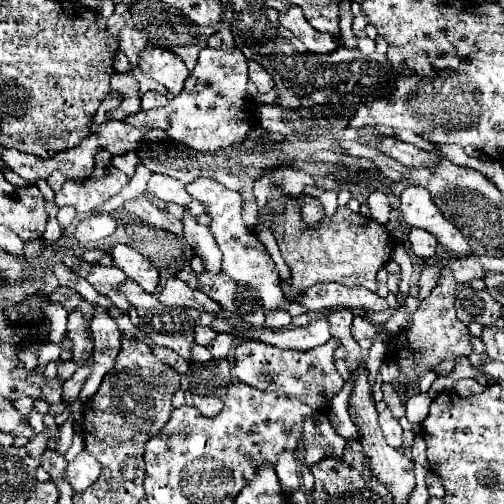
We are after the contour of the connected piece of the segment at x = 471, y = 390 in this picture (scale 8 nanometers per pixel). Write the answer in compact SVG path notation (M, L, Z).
M459 380L453 386L453 392L459 396L471 396L471 394L479 394L483 390L485 390L485 386L481 386L477 380Z

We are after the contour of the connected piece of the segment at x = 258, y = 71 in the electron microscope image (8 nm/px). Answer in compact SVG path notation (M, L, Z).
M249 60L249 80L257 86L257 90L263 94L263 92L269 92L275 84L273 84L273 78L271 74L261 66L257 64L255 60Z

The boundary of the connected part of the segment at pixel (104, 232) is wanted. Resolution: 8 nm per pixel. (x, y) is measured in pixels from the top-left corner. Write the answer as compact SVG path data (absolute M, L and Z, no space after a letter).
M99 214L99 216L87 216L77 222L75 226L75 238L83 244L87 242L97 242L113 234L117 228L117 222L109 214Z

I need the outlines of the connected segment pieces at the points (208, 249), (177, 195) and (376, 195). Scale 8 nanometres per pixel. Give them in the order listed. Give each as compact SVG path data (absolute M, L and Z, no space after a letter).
M185 208L183 210L183 234L189 240L189 244L193 246L193 250L199 252L199 256L203 258L205 266L209 270L221 270L221 250L217 248L211 230L203 224L199 224L195 220L195 216L191 216L191 212Z
M153 174L147 184L147 192L153 192L163 202L175 202L179 206L187 206L191 202L185 184L167 174Z
M375 190L375 192L369 194L367 202L369 202L369 208L371 208L371 218L375 218L375 222L387 224L389 214L391 214L391 204L389 204L387 194L381 192L381 190Z

